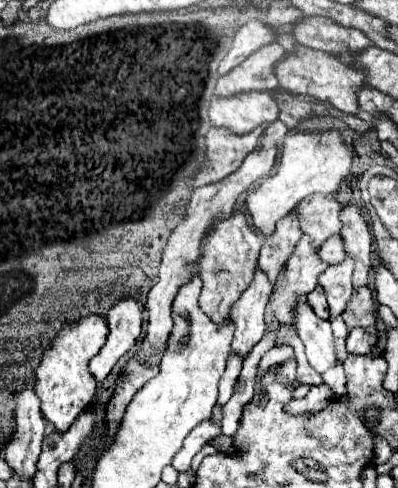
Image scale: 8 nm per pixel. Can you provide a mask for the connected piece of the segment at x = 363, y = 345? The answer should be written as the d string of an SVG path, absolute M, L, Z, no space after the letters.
M354 328L346 340L350 354L370 354L378 346L378 330L372 328Z

